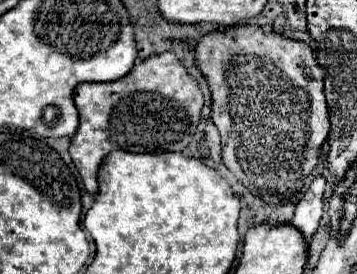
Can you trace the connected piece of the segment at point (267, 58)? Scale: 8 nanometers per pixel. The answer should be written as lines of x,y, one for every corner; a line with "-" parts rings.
236,25
226,33
216,31
204,35
196,47
196,67
206,77
212,93
210,117
220,131
222,163
252,195
266,203
256,201
252,195
240,197
242,211
238,229
244,237
248,229
268,219
272,211
268,205
296,205
312,183
312,171
318,163
320,147
328,139
330,131
328,105
324,99
324,71
306,43
292,41
278,33
264,33
258,25

